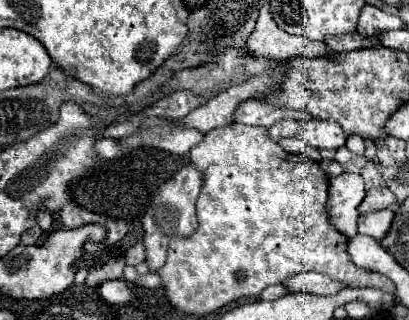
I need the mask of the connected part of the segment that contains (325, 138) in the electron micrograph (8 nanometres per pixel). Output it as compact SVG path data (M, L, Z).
M310 119L304 123L304 129L300 131L302 141L316 149L338 149L346 143L346 133L340 129L336 121L320 121Z

